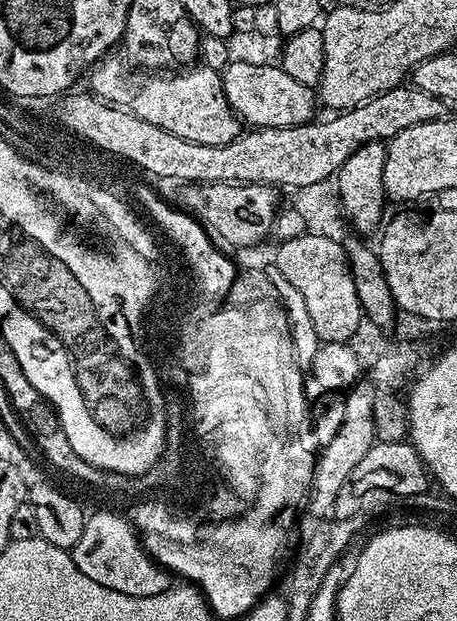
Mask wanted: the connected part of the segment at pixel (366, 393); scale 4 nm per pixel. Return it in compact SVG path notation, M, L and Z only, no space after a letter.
M366 379L359 380L358 384L351 385L345 394L344 423L340 426L340 435L332 439L332 443L321 446L314 462L314 475L311 479L308 506L314 519L326 519L333 514L336 495L340 495L340 487L348 483L348 475L356 471L356 463L368 455L368 451L376 443L373 425L373 399L375 387L369 385Z

